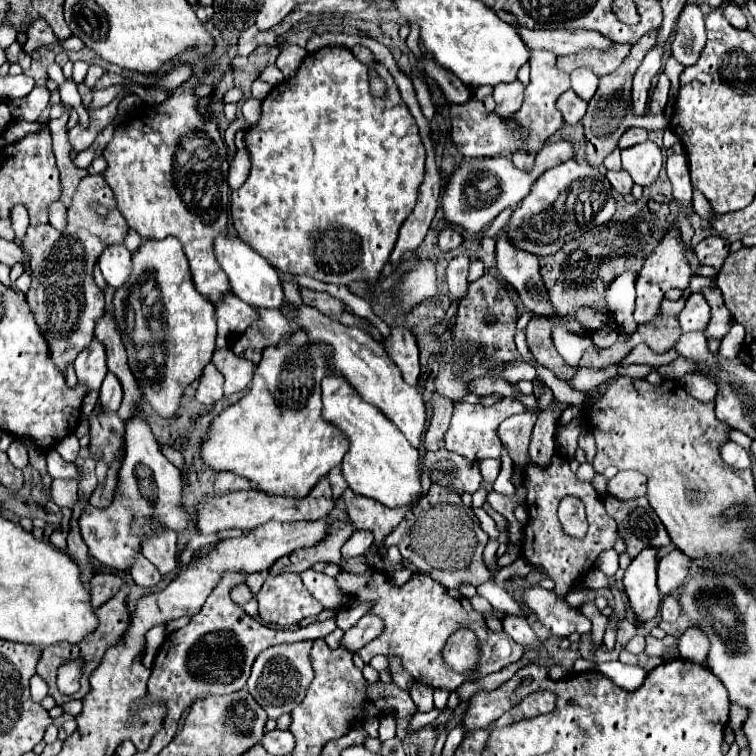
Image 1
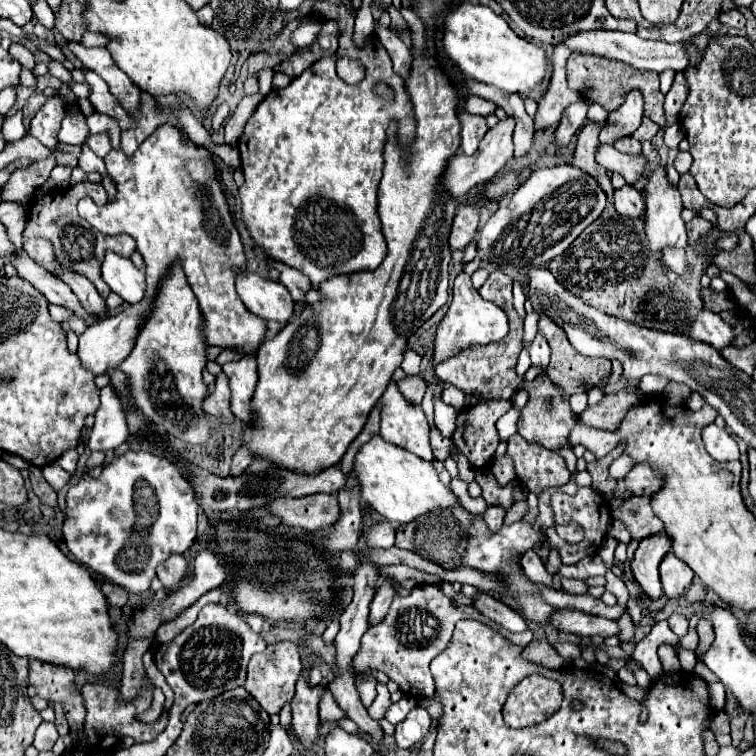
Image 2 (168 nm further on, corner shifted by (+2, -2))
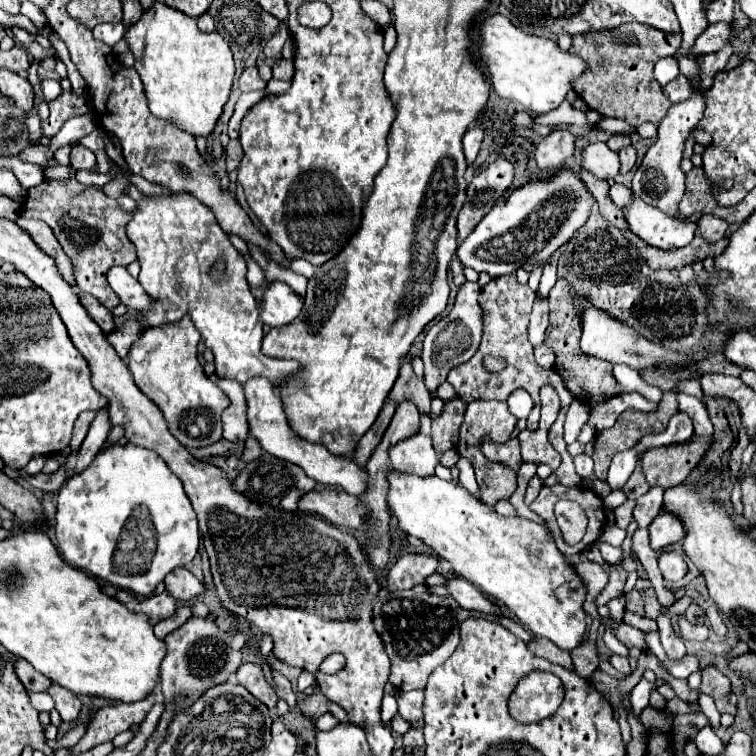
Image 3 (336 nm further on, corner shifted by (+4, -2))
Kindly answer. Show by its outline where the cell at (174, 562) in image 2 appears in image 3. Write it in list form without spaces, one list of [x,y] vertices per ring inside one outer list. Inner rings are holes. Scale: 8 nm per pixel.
[[[175,568],[165,578],[167,592],[177,600],[195,600],[205,592],[205,586],[201,580],[197,580],[187,568]]]

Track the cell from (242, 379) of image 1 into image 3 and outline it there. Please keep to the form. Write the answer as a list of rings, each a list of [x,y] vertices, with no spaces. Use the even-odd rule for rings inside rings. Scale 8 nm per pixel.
[[[251,378],[245,384],[245,396],[247,396],[247,406],[249,406],[249,410],[247,410],[249,430],[271,456],[277,456],[281,460],[287,460],[287,462],[293,462],[293,464],[301,466],[305,470],[305,474],[319,484],[341,486],[345,492],[349,492],[353,496],[365,494],[365,484],[369,484],[369,474],[365,472],[365,468],[357,466],[347,456],[331,454],[323,444],[313,444],[313,442],[307,442],[307,440],[299,438],[291,430],[291,426],[287,422],[287,416],[285,416],[285,410],[283,410],[283,404],[281,404],[281,398],[277,396],[277,392],[269,384],[269,380]]]

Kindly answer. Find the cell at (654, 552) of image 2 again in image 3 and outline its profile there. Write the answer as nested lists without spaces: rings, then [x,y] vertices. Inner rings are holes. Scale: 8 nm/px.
[[[661,512],[649,526],[651,548],[659,550],[685,538],[685,526],[671,512]]]

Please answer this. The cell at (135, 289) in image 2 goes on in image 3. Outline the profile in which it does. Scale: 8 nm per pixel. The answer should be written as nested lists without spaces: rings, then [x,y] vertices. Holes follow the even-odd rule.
[[[113,266],[107,274],[107,280],[113,292],[129,310],[145,312],[151,308],[151,296],[147,296],[145,288],[141,288],[139,280],[133,278],[125,266]]]

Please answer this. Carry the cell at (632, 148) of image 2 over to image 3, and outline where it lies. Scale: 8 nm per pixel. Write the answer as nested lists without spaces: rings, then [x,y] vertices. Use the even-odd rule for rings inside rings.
[[[627,146],[619,152],[619,158],[621,158],[621,168],[619,168],[619,174],[627,174],[633,164],[635,164],[635,148],[633,146]]]

